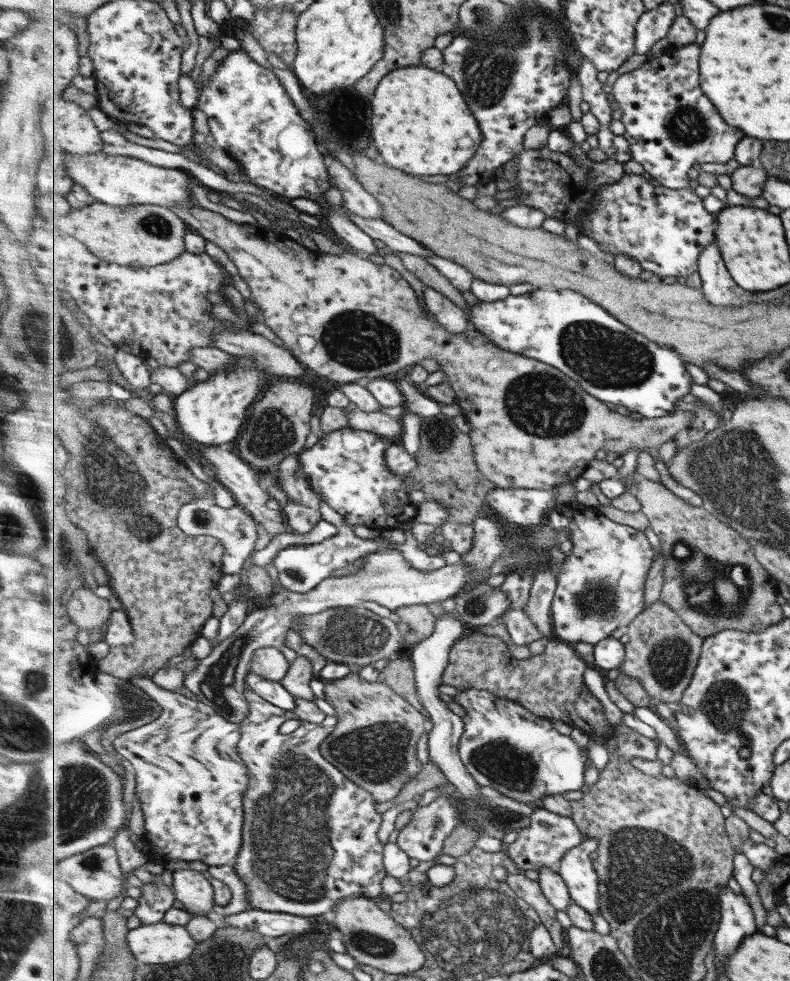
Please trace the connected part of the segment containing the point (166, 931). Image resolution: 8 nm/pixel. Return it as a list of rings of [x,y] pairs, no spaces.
[[[161,921],[149,925],[141,924],[135,929],[131,929],[127,934],[127,941],[131,947],[131,953],[135,955],[139,964],[162,964],[170,962],[183,962],[187,960],[197,950],[198,943],[195,937],[189,933],[186,925],[172,925]]]

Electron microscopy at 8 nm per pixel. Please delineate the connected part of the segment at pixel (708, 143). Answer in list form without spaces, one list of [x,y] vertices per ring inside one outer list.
[[[689,44],[675,50],[673,56],[661,56],[648,60],[637,70],[621,75],[613,85],[612,98],[622,111],[622,123],[633,160],[641,164],[659,185],[667,189],[691,189],[689,172],[700,164],[723,164],[735,158],[735,149],[741,138],[745,136],[741,130],[729,126],[719,110],[711,104],[711,100],[703,94],[699,82],[699,44]]]

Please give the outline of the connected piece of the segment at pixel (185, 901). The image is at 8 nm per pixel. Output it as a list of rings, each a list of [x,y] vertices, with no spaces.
[[[181,869],[172,872],[177,900],[192,916],[207,915],[215,908],[215,890],[212,882],[201,872]]]

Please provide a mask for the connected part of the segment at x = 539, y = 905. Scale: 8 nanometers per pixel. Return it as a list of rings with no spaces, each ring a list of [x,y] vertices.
[[[509,874],[506,878],[507,884],[515,887],[515,892],[524,901],[530,902],[535,910],[539,911],[539,917],[543,918],[542,924],[545,925],[552,934],[557,948],[565,946],[565,930],[557,920],[557,909],[554,904],[543,893],[539,880],[531,880],[531,877],[522,874]]]

